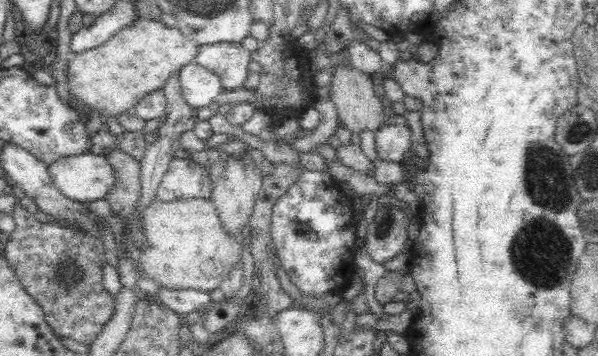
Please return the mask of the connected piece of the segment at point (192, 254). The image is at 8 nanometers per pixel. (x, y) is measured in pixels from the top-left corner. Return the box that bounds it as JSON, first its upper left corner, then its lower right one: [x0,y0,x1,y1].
[138,198,242,292]

